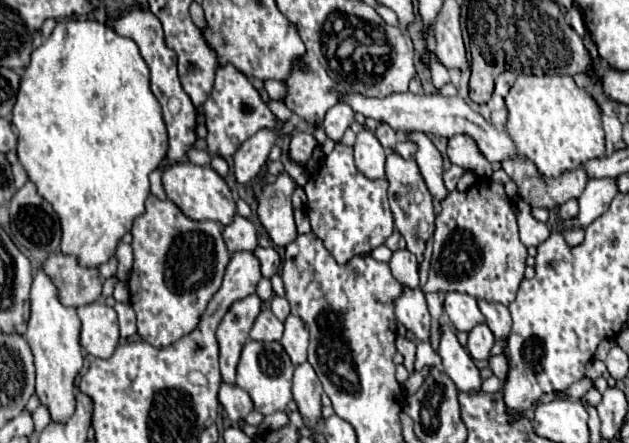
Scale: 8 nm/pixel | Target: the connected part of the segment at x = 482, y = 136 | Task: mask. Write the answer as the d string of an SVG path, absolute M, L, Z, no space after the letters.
M346 92L340 96L342 102L350 104L354 112L364 114L366 118L376 118L382 122L388 122L396 132L398 130L422 130L422 132L432 132L432 134L440 134L450 138L450 134L470 134L480 150L486 154L486 158L490 162L502 162L508 158L516 158L516 146L512 142L512 138L508 136L506 130L498 130L494 128L490 122L486 122L480 114L476 114L462 98L442 98L440 94L412 94L412 92L404 92L404 94L390 94L386 98L370 98L358 92Z

